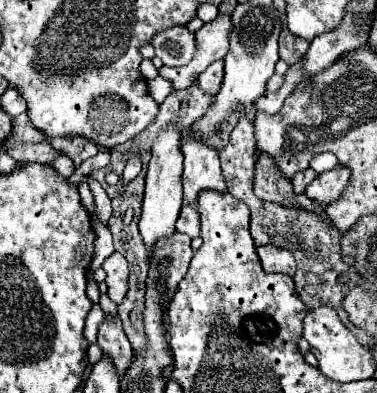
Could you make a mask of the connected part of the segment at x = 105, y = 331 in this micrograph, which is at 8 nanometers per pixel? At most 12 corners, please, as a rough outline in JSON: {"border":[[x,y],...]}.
{"border":[[120,317],[98,327],[98,345],[118,375],[132,361],[132,345]]}

